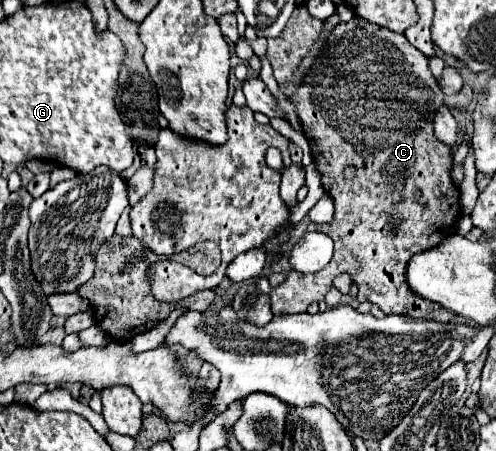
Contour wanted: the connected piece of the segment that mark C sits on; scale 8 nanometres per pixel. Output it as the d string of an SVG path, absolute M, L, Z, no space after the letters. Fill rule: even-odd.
M352 18L350 22L340 22L328 36L328 40L324 42L322 46L322 52L320 56L314 60L312 68L308 70L306 78L302 80L302 84L298 86L298 90L290 96L292 104L296 106L296 114L302 122L302 130L304 130L304 136L310 144L310 150L312 150L312 158L316 162L316 168L320 172L320 178L322 178L322 186L324 190L328 192L328 196L334 200L334 220L328 222L328 224L308 224L306 232L324 232L328 234L332 240L334 240L334 258L320 270L320 272L314 272L314 274L298 274L298 272L290 272L290 276L276 288L272 288L270 292L270 298L272 298L272 312L274 314L296 314L296 312L306 312L306 308L312 304L312 302L320 302L324 300L326 292L330 290L332 286L332 280L342 274L342 272L348 272L352 276L352 280L356 282L358 286L358 296L356 300L358 302L372 302L376 304L384 314L404 314L404 316L414 316L414 318L430 318L430 320L436 320L436 322L452 322L452 318L456 316L454 312L450 312L448 308L442 308L440 304L434 304L432 300L422 300L422 296L414 296L414 292L410 292L410 286L406 286L406 264L410 262L410 258L422 250L430 250L430 248L436 248L440 246L448 236L456 234L456 228L458 228L458 222L462 216L462 208L460 208L460 190L458 186L452 182L452 176L450 176L450 170L452 170L452 148L442 144L436 136L434 136L434 130L432 130L432 120L434 120L434 112L442 106L442 100L444 100L444 94L442 90L438 88L438 82L436 78L432 76L432 72L428 70L428 60L426 56L416 50L404 34L396 34L388 28L382 28L382 26L374 26L374 24L366 24L366 20L362 18ZM346 166L354 166L356 168L356 176L352 180L346 180L344 178L344 168ZM420 190L420 198L416 200L414 198L414 192Z

